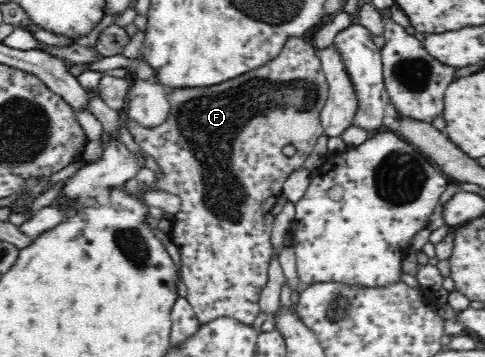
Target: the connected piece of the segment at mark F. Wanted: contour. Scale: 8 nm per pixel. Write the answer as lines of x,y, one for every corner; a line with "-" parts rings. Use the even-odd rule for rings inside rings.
289,37
286,44
283,45
281,52
272,58
267,64
250,70
245,74
230,78
229,80
214,84
213,86
204,86
199,88
179,88
170,89
169,101
170,110
167,118
153,128
143,127
139,123
133,121
126,121
125,126
132,134
135,142
139,144
144,152
157,161
163,175
155,174
155,181
158,188
167,191
171,194
176,194
181,201
180,212
175,214
169,221
172,223
172,231
170,232
170,239
175,243
180,254
180,279
183,280
184,285
187,287
186,299
195,311
195,316
202,324
207,324
219,317
235,318
239,323
252,325
257,314
259,314
259,294
268,282
269,262
273,256
278,256
281,249
275,251
271,246
271,233
276,216
271,214
277,197
282,194
282,186
285,180
291,176
295,169
303,168
303,162
307,160
307,156
313,152
315,143
319,137
323,135
323,127
320,121
320,111
326,105
328,96
328,84
325,78
325,73
321,68
320,60
316,54
316,48
313,44
305,41
302,37
-
290,144
295,146
295,154
287,157
283,154
283,148

